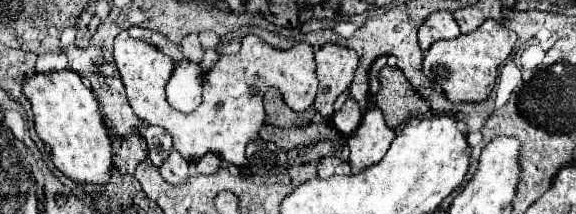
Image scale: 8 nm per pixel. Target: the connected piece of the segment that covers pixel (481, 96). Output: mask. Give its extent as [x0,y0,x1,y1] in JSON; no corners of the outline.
[424,21,514,101]

